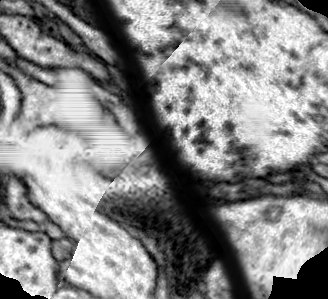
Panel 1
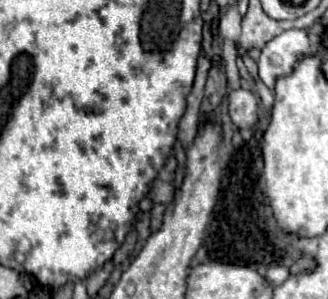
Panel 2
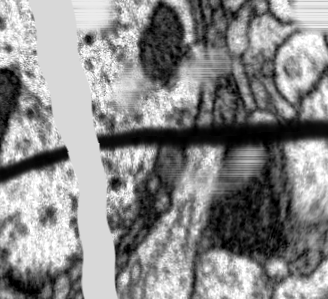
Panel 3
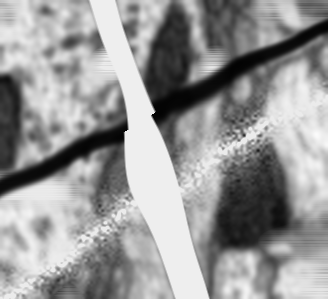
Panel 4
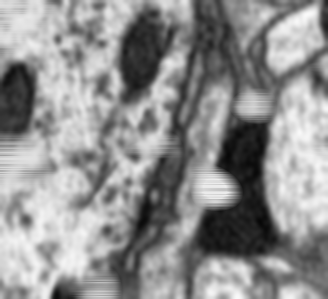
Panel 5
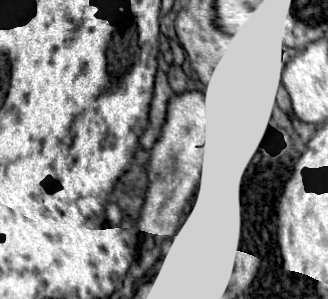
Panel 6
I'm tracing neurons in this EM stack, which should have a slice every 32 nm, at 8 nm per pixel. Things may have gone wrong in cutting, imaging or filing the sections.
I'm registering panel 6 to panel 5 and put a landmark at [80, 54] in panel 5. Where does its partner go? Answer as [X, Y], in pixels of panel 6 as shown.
[68, 39]

